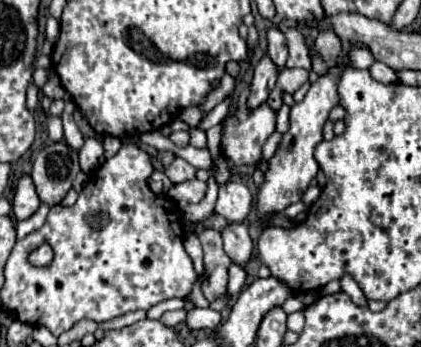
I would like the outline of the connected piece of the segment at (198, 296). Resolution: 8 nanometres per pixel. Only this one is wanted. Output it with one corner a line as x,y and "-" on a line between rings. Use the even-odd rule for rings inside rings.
196,279
193,288
189,294
190,301
198,308
207,308
210,302
205,299
201,291
201,283

